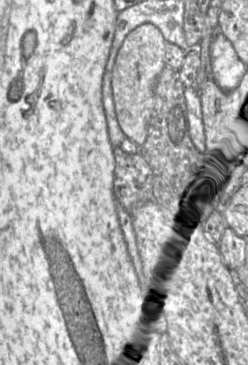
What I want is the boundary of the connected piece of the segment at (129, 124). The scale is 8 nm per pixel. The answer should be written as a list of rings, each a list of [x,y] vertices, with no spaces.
[[[145,23],[131,31],[123,41],[112,70],[112,94],[117,121],[127,138],[142,147],[154,109],[154,88],[165,68],[165,40],[160,30]]]

